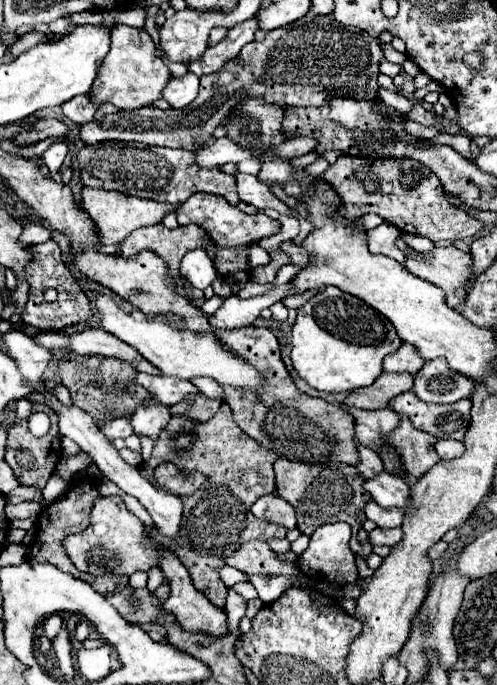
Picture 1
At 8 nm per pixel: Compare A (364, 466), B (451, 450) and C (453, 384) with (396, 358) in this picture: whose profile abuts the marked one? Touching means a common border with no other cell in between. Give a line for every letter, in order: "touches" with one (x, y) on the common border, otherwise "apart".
A: apart
B: apart
C: touches (420, 368)

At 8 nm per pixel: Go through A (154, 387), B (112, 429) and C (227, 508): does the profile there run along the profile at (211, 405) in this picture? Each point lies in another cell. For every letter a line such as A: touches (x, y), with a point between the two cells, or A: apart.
A: touches (183, 398)
B: apart
C: touches (197, 420)

